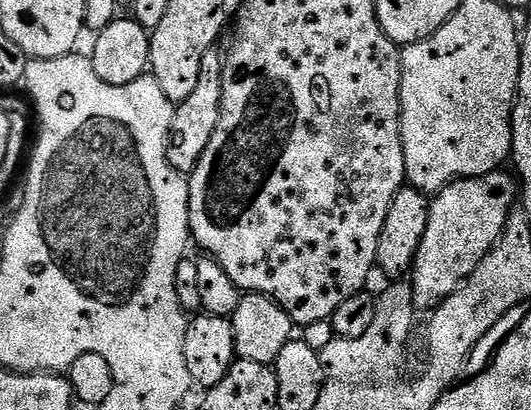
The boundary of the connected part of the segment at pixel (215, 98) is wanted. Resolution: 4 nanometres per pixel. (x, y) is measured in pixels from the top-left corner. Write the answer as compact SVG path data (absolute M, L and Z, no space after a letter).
M214 50L203 54L203 67L199 69L199 82L195 85L195 90L185 101L174 107L167 146L167 162L179 173L192 173L203 150L207 150L207 142L211 142L211 134L215 134L219 126L224 65L225 61L220 51Z

